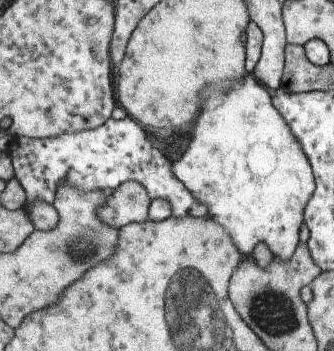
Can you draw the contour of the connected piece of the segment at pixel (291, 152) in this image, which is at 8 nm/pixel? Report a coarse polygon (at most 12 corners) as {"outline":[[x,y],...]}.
{"outline":[[247,74],[172,174],[244,257],[292,258],[315,179]]}

